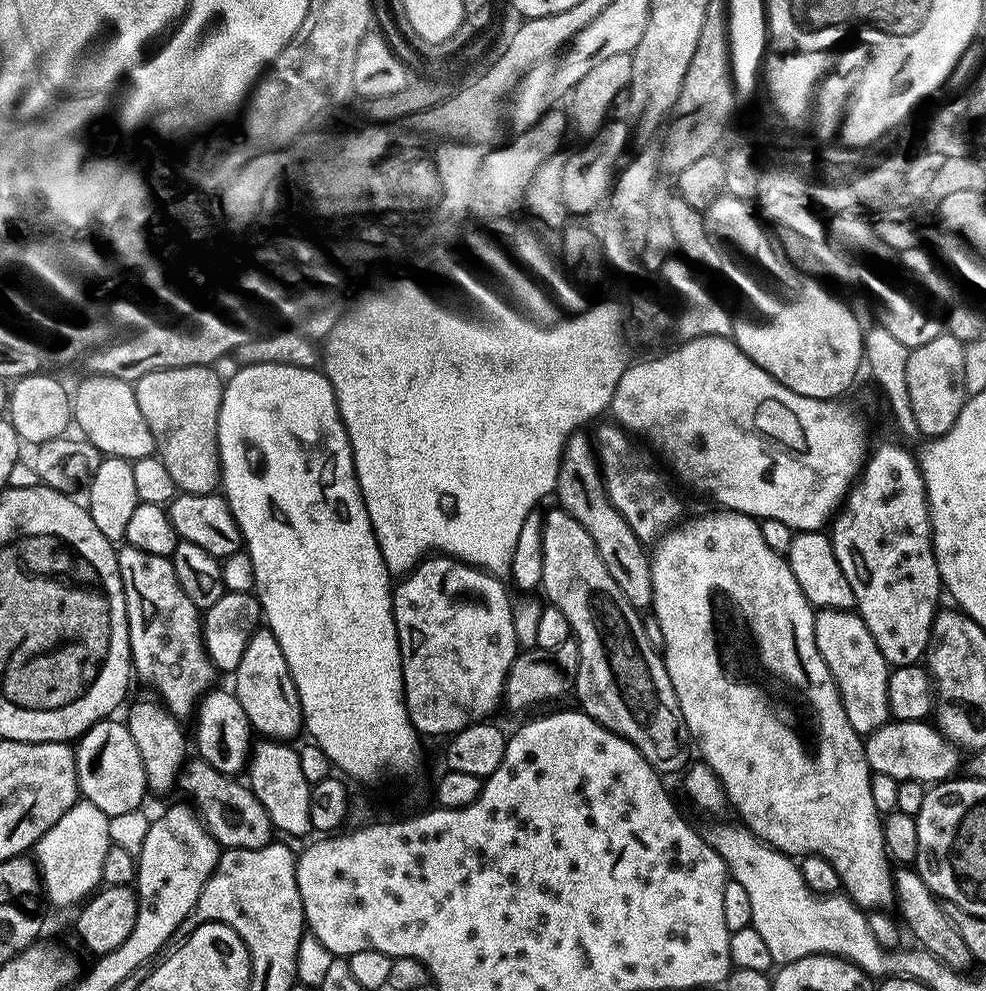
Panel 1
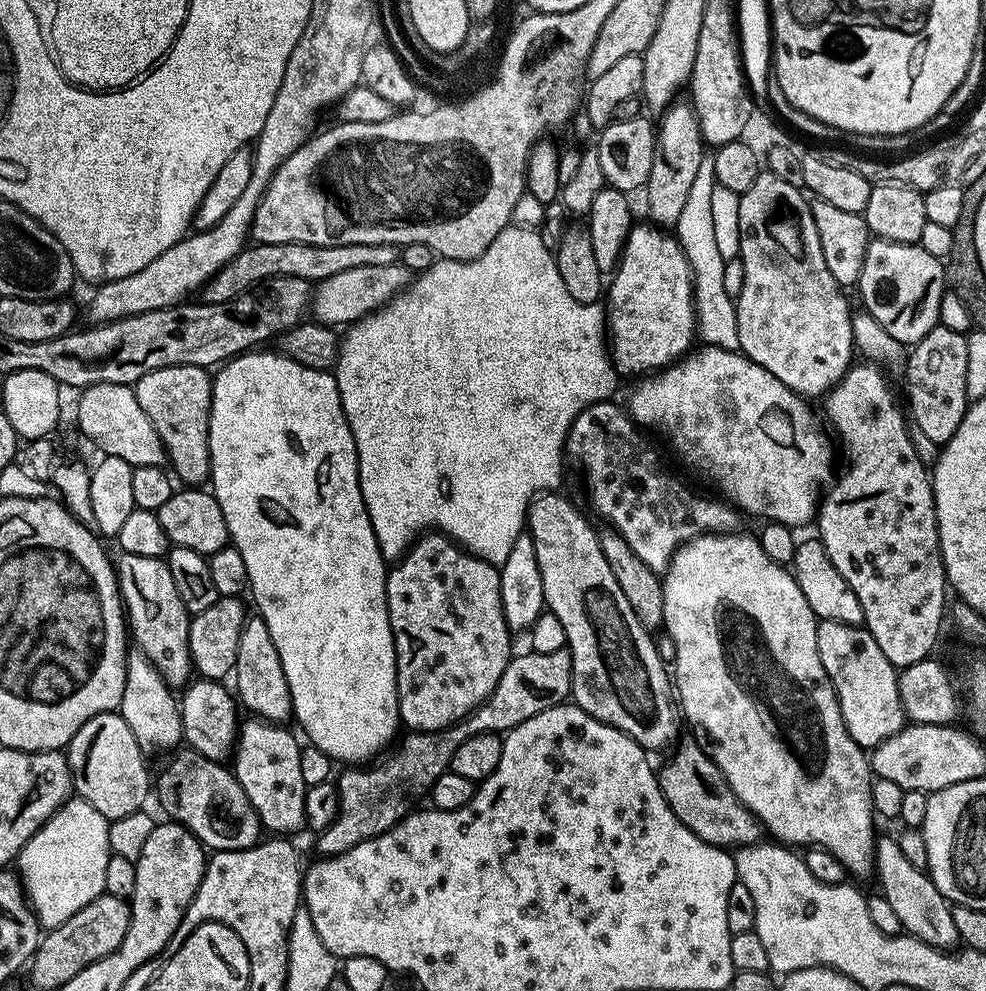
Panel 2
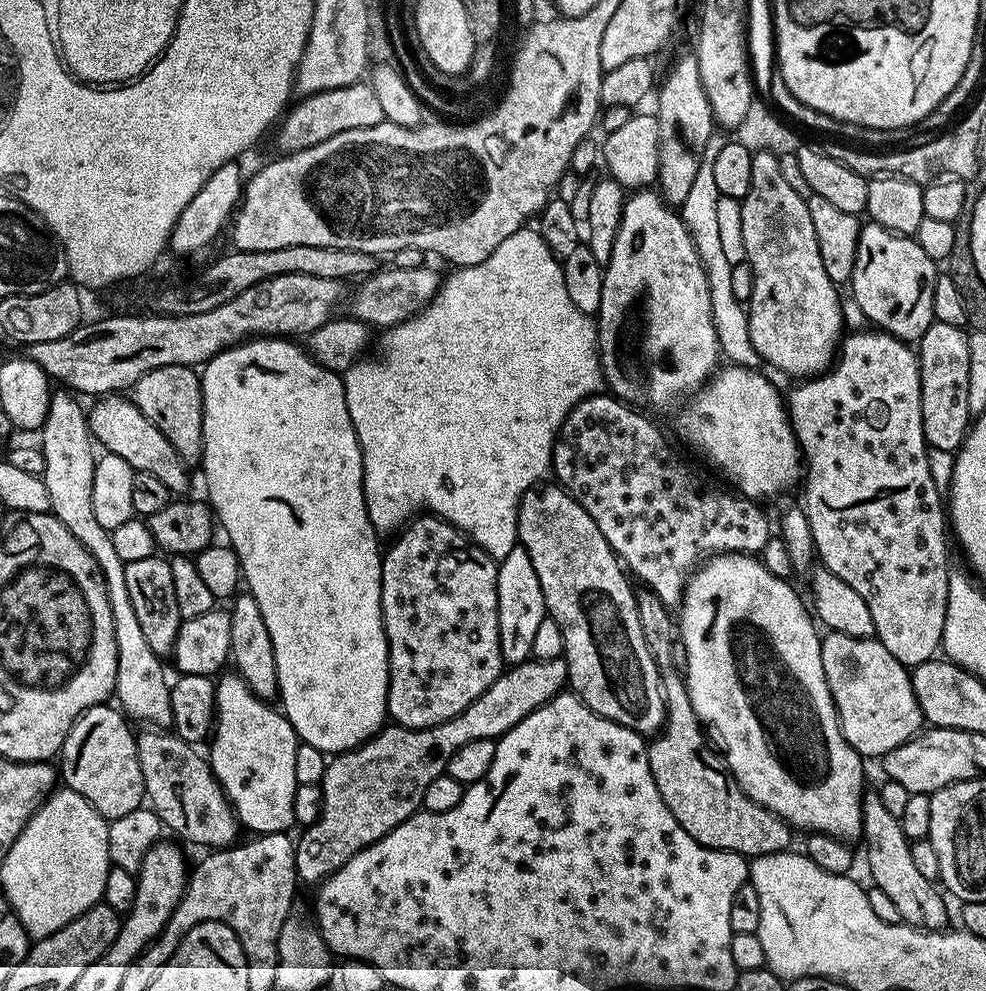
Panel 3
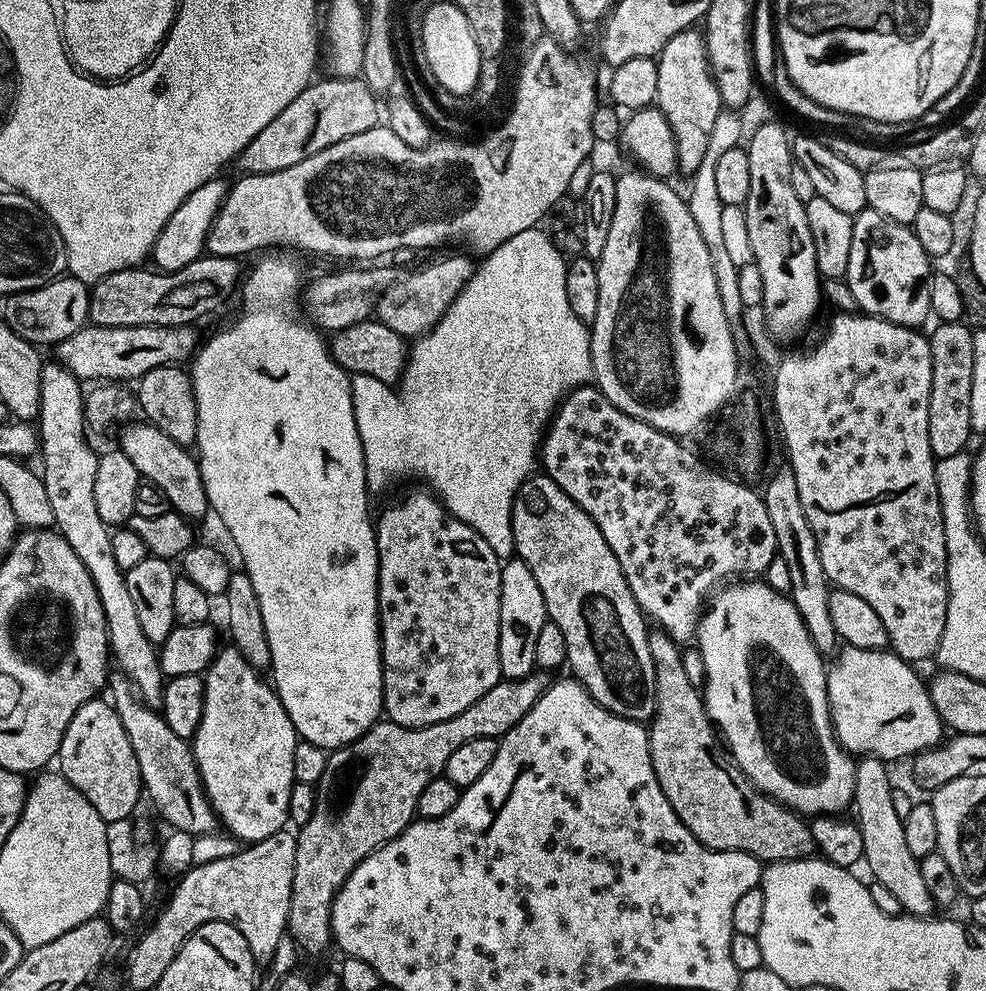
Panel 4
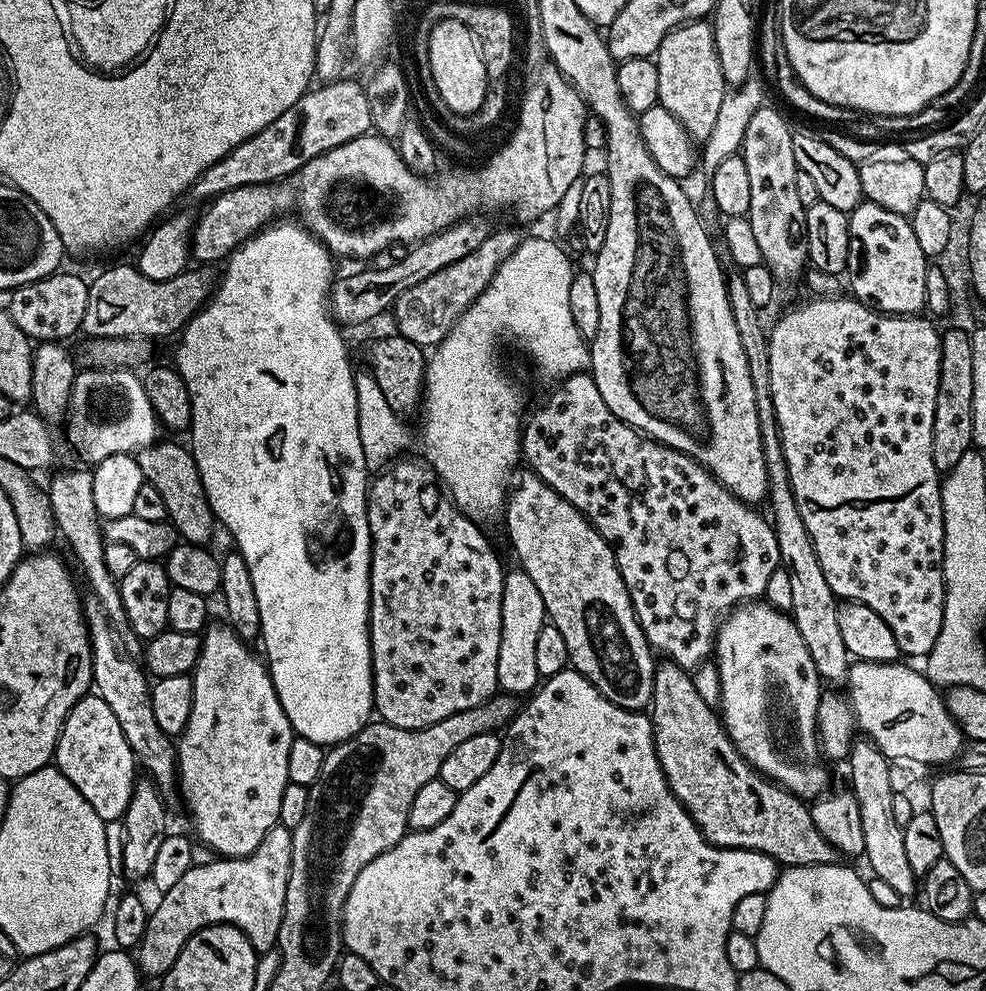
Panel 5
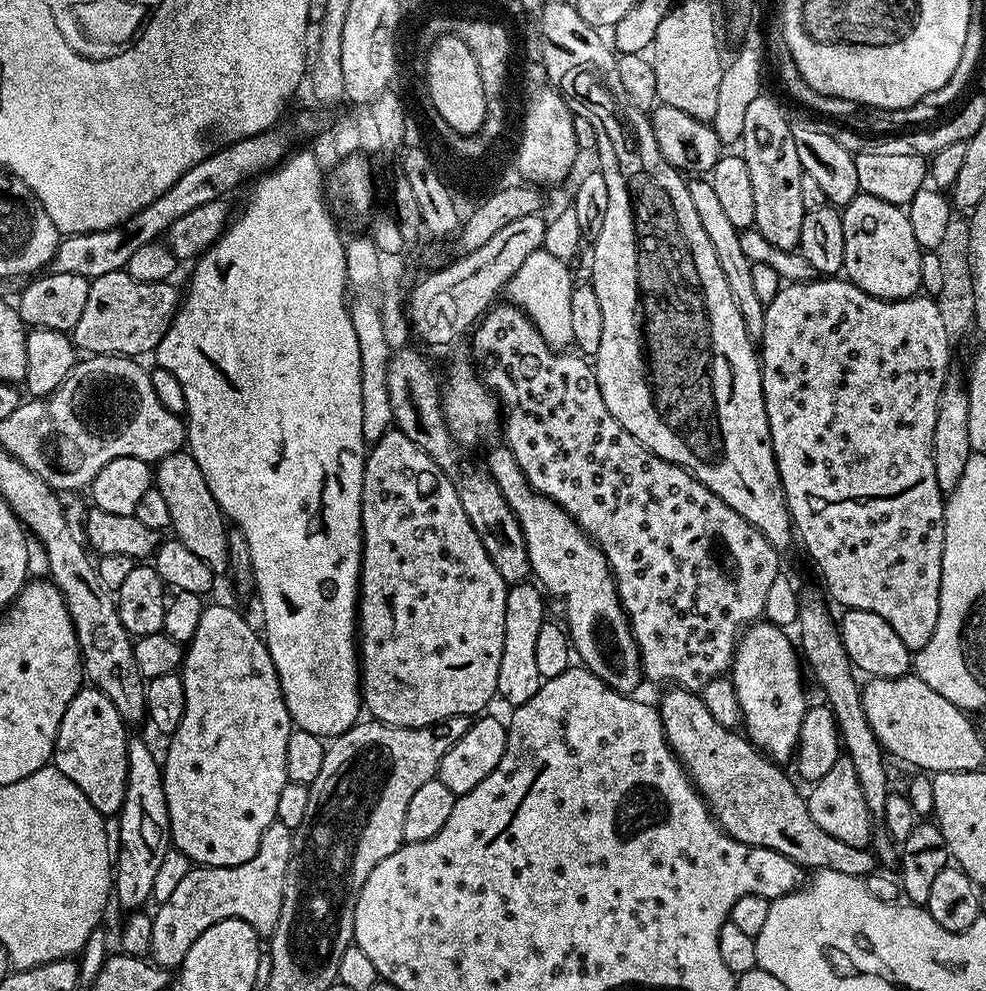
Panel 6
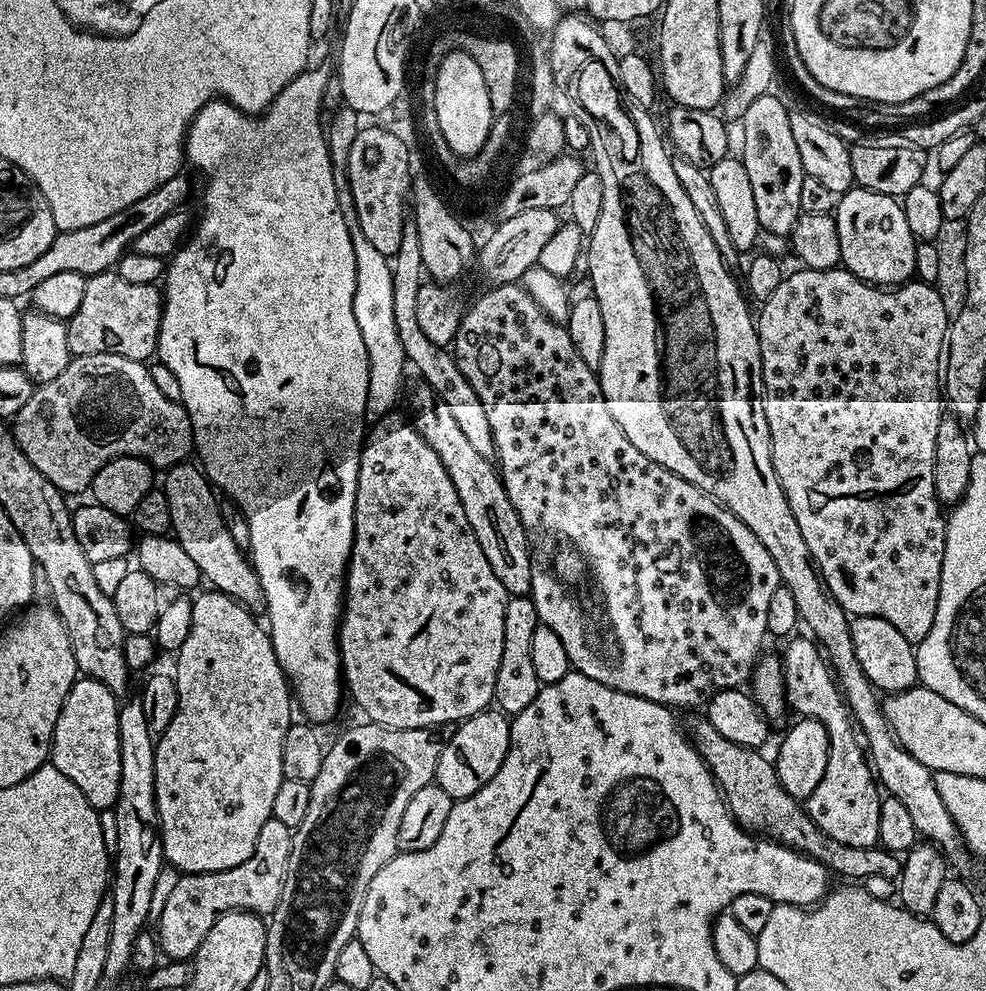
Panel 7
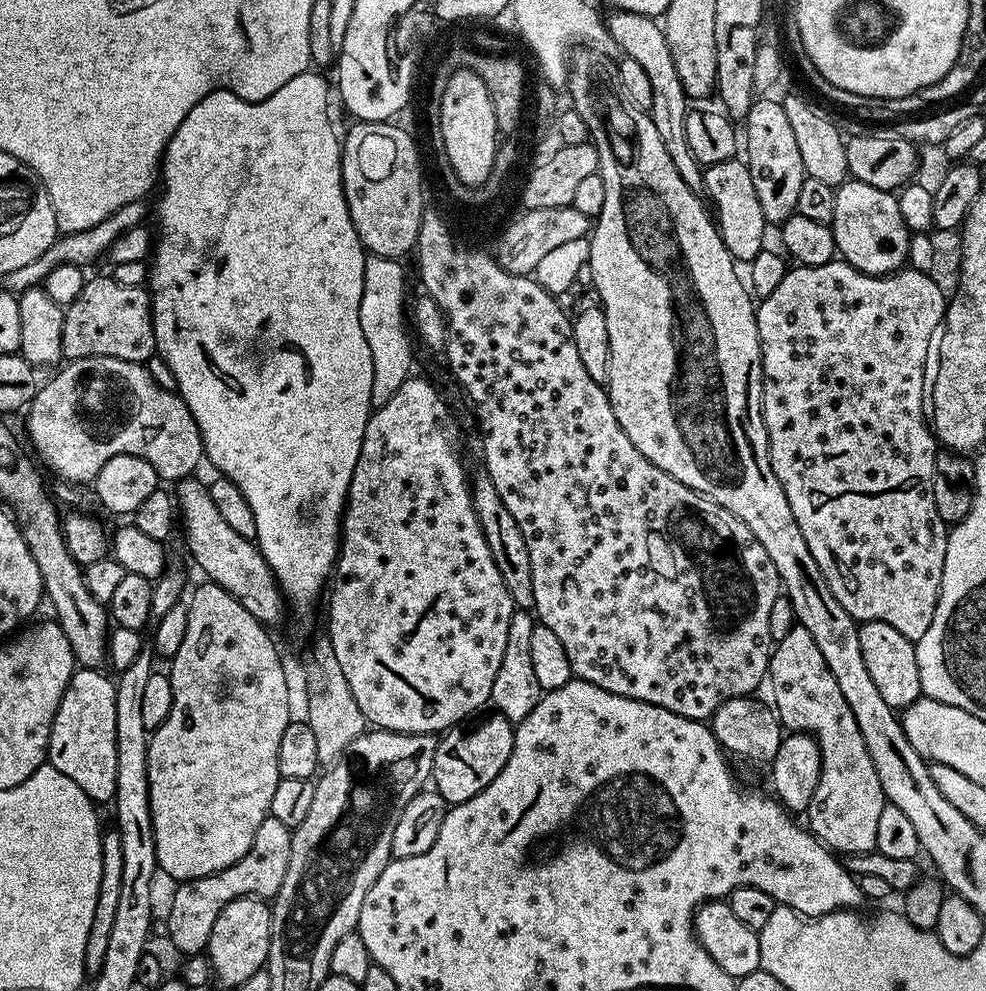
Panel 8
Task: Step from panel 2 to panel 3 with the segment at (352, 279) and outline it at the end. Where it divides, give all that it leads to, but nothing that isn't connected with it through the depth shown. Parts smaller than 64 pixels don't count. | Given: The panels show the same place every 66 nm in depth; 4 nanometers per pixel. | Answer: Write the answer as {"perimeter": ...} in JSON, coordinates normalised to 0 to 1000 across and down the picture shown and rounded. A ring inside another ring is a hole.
{"perimeter":[[[394,268],[394,271],[382,272],[368,284],[365,296],[357,307],[356,322],[368,323],[374,329],[382,327],[385,333],[399,331],[401,327],[407,327],[415,323],[417,319],[429,316],[437,307],[446,292],[448,279],[445,279],[436,268],[424,271],[404,271]]]}

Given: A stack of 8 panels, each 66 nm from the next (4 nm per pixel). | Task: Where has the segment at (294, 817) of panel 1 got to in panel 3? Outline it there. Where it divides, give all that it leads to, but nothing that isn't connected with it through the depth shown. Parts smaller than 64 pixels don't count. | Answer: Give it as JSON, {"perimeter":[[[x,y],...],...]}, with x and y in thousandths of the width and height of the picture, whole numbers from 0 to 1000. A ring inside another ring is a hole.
{"perimeter":[[[224,681],[218,691],[219,729],[213,770],[219,788],[230,801],[240,827],[256,839],[253,841],[292,840],[298,831],[301,792],[298,761],[302,744],[298,733],[283,713],[259,702],[243,682]]]}

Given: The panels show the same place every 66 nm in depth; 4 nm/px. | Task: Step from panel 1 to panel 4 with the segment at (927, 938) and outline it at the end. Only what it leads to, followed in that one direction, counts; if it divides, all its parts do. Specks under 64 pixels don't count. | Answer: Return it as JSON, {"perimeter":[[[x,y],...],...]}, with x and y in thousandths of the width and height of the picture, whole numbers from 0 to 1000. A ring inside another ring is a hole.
{"perimeter":[[[878,763],[869,766],[867,773],[864,817],[867,829],[874,841],[876,872],[880,874],[885,883],[885,889],[899,895],[899,898],[904,899],[910,905],[911,912],[920,923],[934,926],[942,925],[946,921],[944,919],[948,919],[949,913],[939,895],[939,890],[936,889],[932,867],[925,863],[920,855],[917,828],[911,825],[906,814],[904,799],[907,794],[907,788],[901,784],[902,772],[898,768],[891,767],[888,763]]]}

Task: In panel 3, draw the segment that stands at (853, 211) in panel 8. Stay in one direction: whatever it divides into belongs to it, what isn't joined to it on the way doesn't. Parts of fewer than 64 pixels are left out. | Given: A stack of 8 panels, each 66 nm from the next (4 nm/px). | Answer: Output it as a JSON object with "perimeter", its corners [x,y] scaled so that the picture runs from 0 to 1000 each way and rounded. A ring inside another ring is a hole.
{"perimeter":[[[877,225],[870,236],[870,256],[862,284],[863,302],[874,309],[881,328],[918,345],[931,345],[947,326],[947,289],[951,266],[924,238],[899,232],[899,228]]]}

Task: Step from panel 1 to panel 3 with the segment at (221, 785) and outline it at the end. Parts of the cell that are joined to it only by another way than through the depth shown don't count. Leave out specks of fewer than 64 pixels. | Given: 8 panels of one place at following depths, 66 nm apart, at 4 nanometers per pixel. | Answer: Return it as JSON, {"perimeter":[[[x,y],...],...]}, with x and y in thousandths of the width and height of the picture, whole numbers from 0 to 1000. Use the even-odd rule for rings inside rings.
{"perimeter":[[[146,737],[146,740],[143,738],[139,742],[138,756],[140,769],[144,773],[144,789],[149,810],[170,840],[174,839],[176,843],[184,844],[178,845],[184,849],[192,848],[195,852],[204,852],[207,858],[222,858],[240,851],[242,844],[239,843],[245,840],[245,832],[239,825],[239,819],[235,816],[230,801],[219,788],[214,770],[208,764],[206,767],[196,752],[189,750],[174,737]]]}

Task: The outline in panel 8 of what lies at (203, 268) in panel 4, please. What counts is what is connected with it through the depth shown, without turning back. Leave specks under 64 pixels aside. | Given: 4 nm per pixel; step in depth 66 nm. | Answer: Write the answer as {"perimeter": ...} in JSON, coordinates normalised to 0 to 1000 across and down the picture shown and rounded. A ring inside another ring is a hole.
{"perimeter":[[[113,277],[86,282],[83,297],[65,311],[63,353],[66,364],[79,361],[124,361],[128,365],[146,367],[159,358],[154,301],[146,289],[124,289]]]}

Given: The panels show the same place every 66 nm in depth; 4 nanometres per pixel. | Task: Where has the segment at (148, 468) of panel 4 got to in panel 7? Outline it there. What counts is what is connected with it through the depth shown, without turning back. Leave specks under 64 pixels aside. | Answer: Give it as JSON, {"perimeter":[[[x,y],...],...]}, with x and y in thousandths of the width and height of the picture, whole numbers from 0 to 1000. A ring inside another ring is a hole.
{"perimeter":[[[195,466],[177,468],[169,473],[165,480],[164,494],[168,498],[168,507],[172,507],[173,540],[185,551],[185,555],[193,559],[204,582],[210,588],[212,585],[215,588],[212,590],[218,596],[228,597],[248,612],[267,610],[268,596],[262,579],[248,554],[243,553],[241,547],[233,543],[233,535],[229,535],[229,527],[223,518],[224,506],[219,505],[220,497],[215,485]]]}

